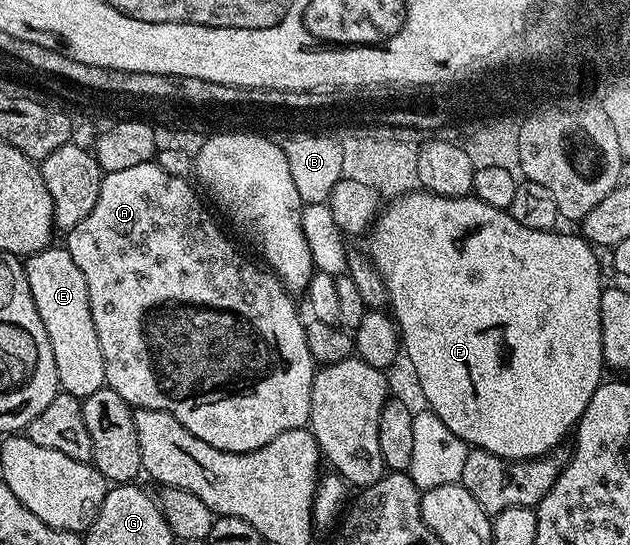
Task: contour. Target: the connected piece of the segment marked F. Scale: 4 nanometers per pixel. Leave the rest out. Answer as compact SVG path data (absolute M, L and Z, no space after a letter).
M424 191L406 192L405 196L398 200L390 200L384 206L383 212L378 216L377 222L381 225L393 225L393 229L385 229L385 233L378 233L370 228L367 234L369 246L367 252L373 259L373 263L383 283L385 289L389 292L388 308L391 310L391 316L397 322L397 331L401 335L401 347L404 356L409 356L409 365L413 368L413 373L417 376L417 385L421 388L421 393L425 396L424 404L433 410L435 415L439 415L439 419L443 419L443 423L447 423L447 427L451 427L451 431L455 431L455 435L459 435L459 439L463 439L466 445L487 451L496 457L506 457L508 461L531 461L535 457L544 457L552 454L553 449L565 436L570 436L571 430L576 426L577 420L583 415L583 411L587 411L587 403L591 403L591 395L595 395L595 387L599 387L603 380L603 374L606 372L607 366L605 356L603 355L603 335L601 334L601 290L603 288L603 278L599 270L595 255L593 254L594 246L590 245L584 237L573 233L561 233L562 231L535 231L531 227L523 227L523 223L519 223L509 213L507 209L499 207L491 207L491 203L483 203L479 198L472 195L467 197L457 197L457 203L465 205L465 227L469 227L469 237L473 241L473 235L477 237L475 241L479 241L475 247L475 253L479 257L479 261L483 263L481 269L481 295L475 295L469 299L469 309L465 307L457 307L457 309L439 309L439 315L433 315L437 311L437 307L429 309L431 303L421 303L419 297L419 267L415 267L415 263L403 263L403 243L399 241L397 245L397 237L403 237L403 233L397 233L397 229L401 229L401 225L409 225L413 227L413 221L451 221L453 213L449 211L451 207L455 207L455 197L440 197L434 193L426 193Z

